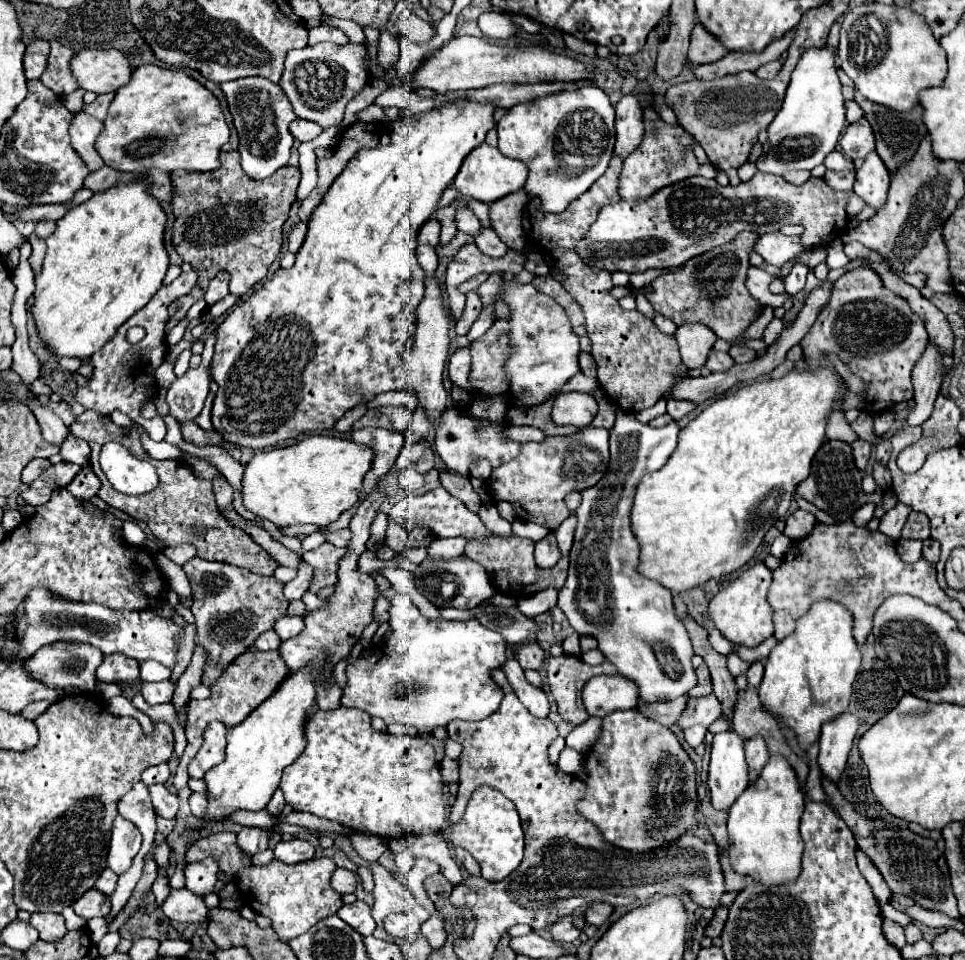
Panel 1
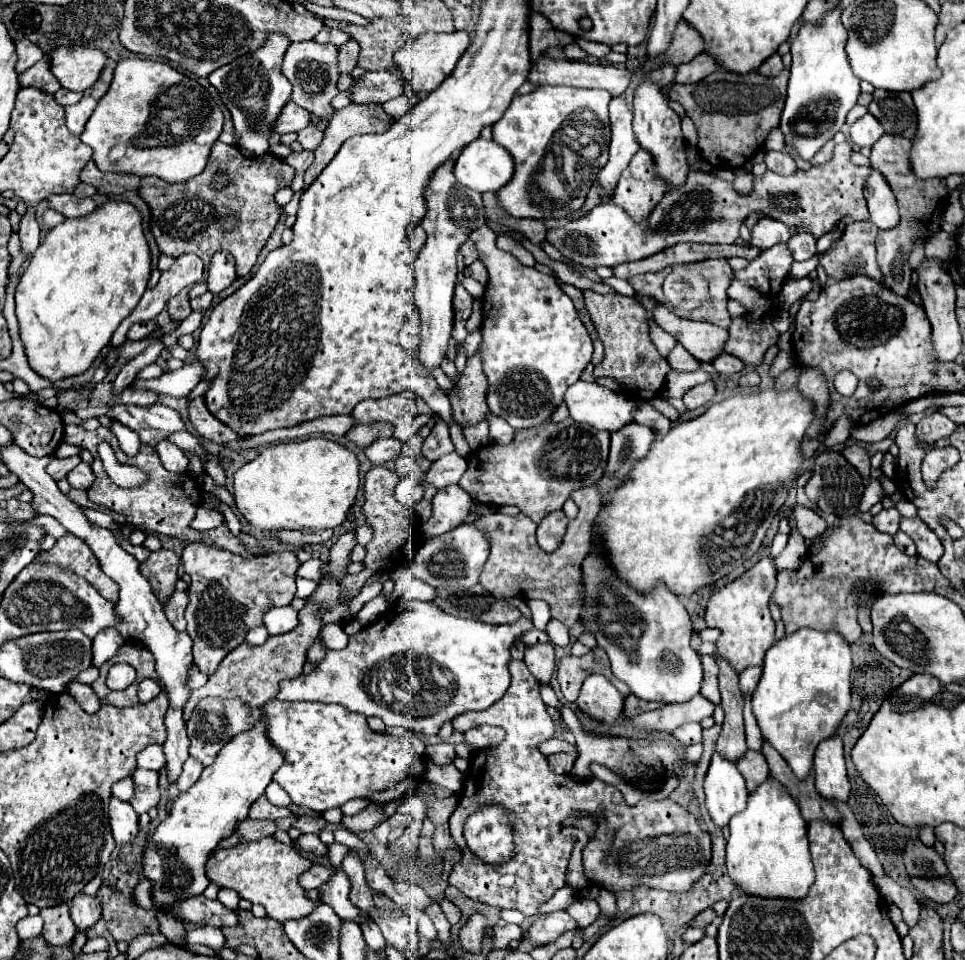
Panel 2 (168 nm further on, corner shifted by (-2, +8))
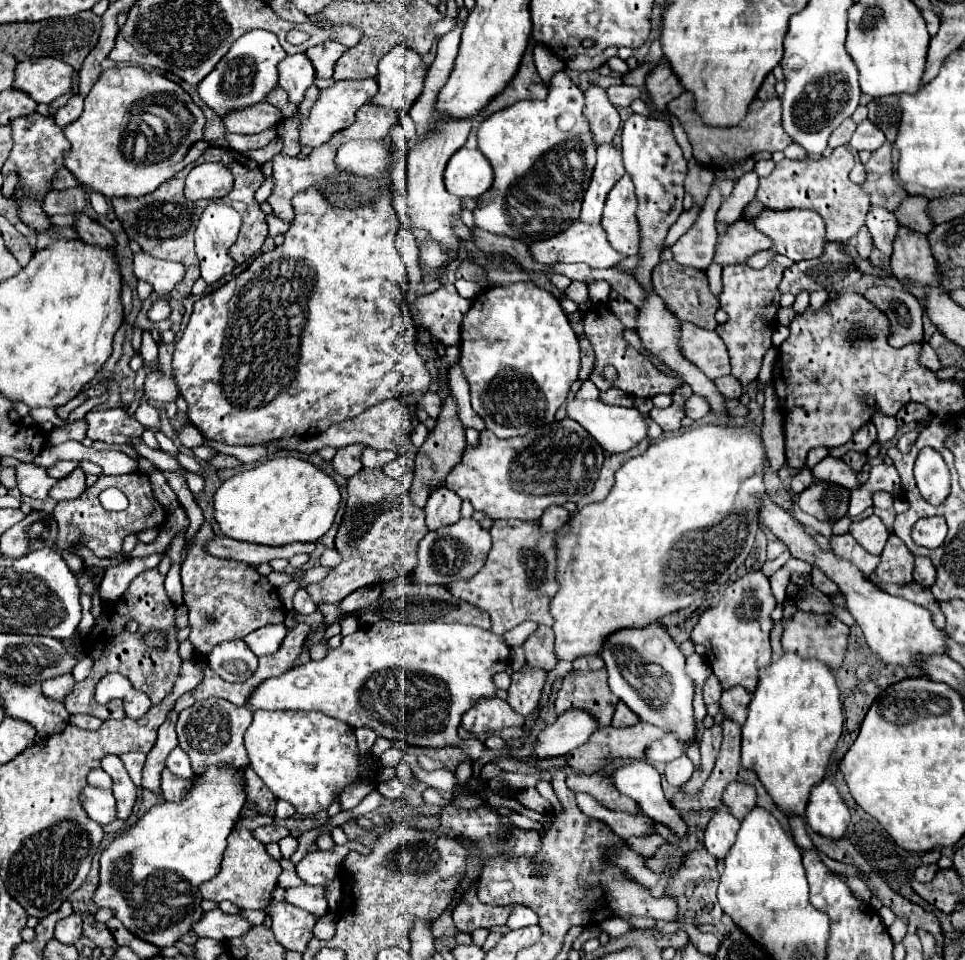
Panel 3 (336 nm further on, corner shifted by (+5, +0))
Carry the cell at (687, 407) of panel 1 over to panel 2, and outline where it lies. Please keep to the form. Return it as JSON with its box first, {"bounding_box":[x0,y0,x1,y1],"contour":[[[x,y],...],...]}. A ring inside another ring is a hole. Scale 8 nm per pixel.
{"bounding_box":[683,381,715,409],"contour":[[[707,381],[703,385],[695,385],[693,389],[689,389],[683,395],[683,403],[687,409],[697,409],[697,407],[707,405],[713,397],[715,397],[715,385],[713,381]]]}

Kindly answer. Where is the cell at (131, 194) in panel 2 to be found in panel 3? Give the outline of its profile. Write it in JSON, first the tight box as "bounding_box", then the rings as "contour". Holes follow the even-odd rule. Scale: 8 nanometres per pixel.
{"bounding_box":[52,169,78,189],"contour":[[[62,169],[56,173],[56,179],[52,181],[52,189],[68,189],[68,187],[78,187],[78,181],[74,175],[70,175],[68,169]]]}

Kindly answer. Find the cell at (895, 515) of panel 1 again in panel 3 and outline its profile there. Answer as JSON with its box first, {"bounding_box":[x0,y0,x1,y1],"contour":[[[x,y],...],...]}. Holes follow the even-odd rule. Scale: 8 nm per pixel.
{"bounding_box":[850,515,890,555],"contour":[[[870,515],[870,517],[862,519],[862,521],[852,523],[850,533],[872,555],[880,555],[884,545],[886,545],[886,541],[888,541],[888,537],[890,537],[890,531],[882,523],[882,519],[876,517],[876,515]]]}

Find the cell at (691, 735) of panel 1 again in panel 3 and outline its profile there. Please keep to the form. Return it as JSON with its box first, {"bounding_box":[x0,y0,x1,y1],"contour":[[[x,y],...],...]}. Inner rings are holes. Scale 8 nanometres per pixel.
{"bounding_box":[646,735,686,763],"contour":[[[668,735],[654,741],[654,745],[646,749],[646,757],[654,763],[670,763],[676,757],[680,757],[684,751],[686,751],[686,745],[682,745],[674,735]]]}

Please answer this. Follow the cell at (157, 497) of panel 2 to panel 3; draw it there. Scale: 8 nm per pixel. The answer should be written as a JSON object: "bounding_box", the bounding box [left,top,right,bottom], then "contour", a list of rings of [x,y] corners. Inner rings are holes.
{"bounding_box":[52,473,166,559],"contour":[[[128,473],[128,475],[120,475],[120,477],[100,475],[98,483],[88,487],[78,499],[56,503],[52,515],[58,521],[58,537],[54,541],[56,549],[72,553],[74,547],[88,547],[100,559],[122,551],[122,539],[128,533],[138,533],[142,529],[160,527],[166,519],[164,507],[152,497],[150,479],[142,473]],[[106,487],[118,487],[128,497],[128,509],[124,509],[120,513],[106,511],[98,501],[100,491],[104,491]]]}

